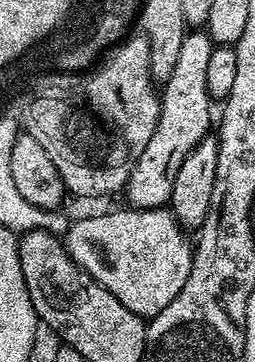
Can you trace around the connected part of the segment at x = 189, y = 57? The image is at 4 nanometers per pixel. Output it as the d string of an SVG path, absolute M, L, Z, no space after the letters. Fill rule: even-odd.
M188 31L182 39L182 48L174 71L170 71L170 79L162 83L160 93L160 118L158 127L154 127L154 135L150 135L150 143L146 143L146 151L138 155L138 163L134 163L134 171L130 171L130 179L126 186L127 204L133 209L158 209L167 206L172 199L172 180L178 175L178 167L182 167L182 159L194 151L202 138L209 136L214 125L211 105L213 98L208 95L206 87L206 71L214 46L207 32Z

